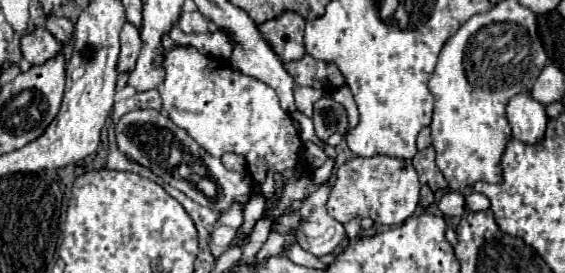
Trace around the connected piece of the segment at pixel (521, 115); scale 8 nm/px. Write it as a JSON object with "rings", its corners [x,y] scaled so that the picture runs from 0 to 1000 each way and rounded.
{"rings":[[[938,337],[913,344],[896,381],[896,425],[906,469],[906,498],[920,520],[945,527],[963,498],[970,425],[963,410],[963,388],[949,374]]]}

